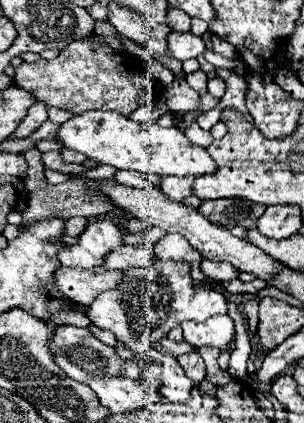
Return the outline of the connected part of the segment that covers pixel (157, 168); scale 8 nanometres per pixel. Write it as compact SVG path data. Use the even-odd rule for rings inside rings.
M88 110L80 116L70 118L62 126L58 126L56 142L62 148L82 152L84 156L96 160L98 164L110 164L110 166L122 168L122 170L138 170L142 174L202 176L202 174L216 170L206 148L192 144L180 128L176 128L176 126L162 128L158 124L152 124L152 126L140 124L114 110Z

